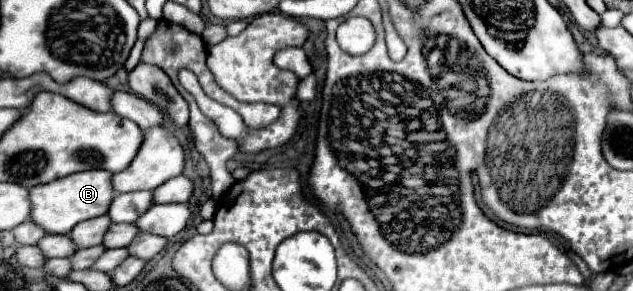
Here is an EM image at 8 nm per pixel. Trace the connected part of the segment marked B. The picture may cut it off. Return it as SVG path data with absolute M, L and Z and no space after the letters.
M88 170L88 172L70 174L66 178L30 188L30 200L32 200L30 218L38 226L42 226L48 234L68 234L78 222L106 214L114 194L116 192L112 188L112 174L108 170Z

